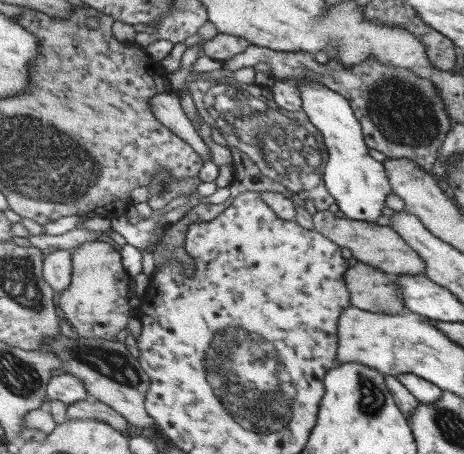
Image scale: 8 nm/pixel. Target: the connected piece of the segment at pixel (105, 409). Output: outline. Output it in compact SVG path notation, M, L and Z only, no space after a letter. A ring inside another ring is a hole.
M88 397L68 406L68 419L99 420L99 422L106 422L123 433L129 429L129 424L131 425L123 415L110 405Z

